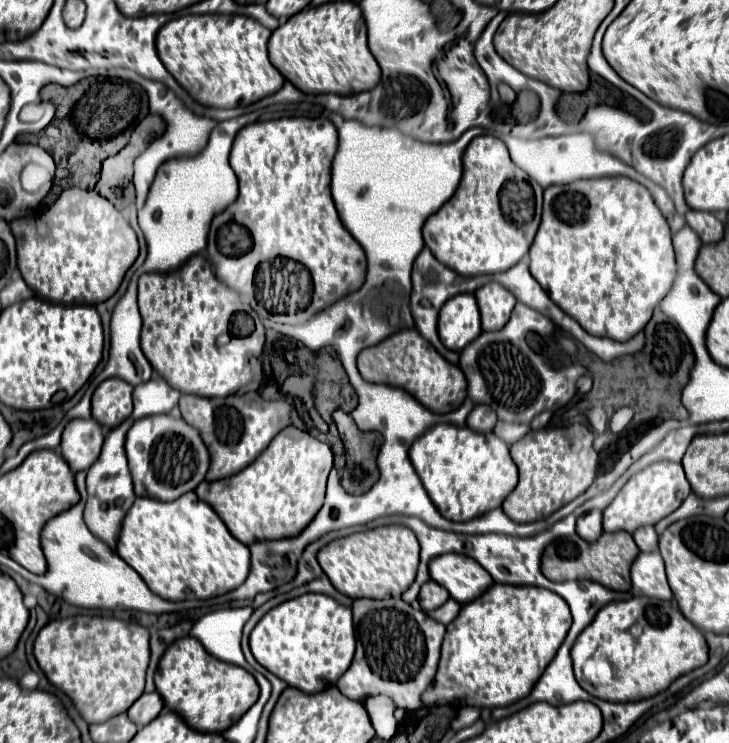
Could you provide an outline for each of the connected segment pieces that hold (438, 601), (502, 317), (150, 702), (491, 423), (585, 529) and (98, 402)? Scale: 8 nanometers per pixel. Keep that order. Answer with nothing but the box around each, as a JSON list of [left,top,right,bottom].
[[419,580,449,612],[475,282,517,332],[127,692,163,726],[467,404,497,432],[577,510,603,542],[91,378,133,428]]

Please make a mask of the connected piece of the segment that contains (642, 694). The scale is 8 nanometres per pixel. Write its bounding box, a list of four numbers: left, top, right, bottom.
[571,596,709,702]

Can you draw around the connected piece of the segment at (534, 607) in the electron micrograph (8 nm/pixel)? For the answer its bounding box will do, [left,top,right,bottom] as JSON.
[423,584,571,708]

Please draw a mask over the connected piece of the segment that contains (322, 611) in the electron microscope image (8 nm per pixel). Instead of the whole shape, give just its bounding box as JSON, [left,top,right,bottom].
[249,594,355,694]

